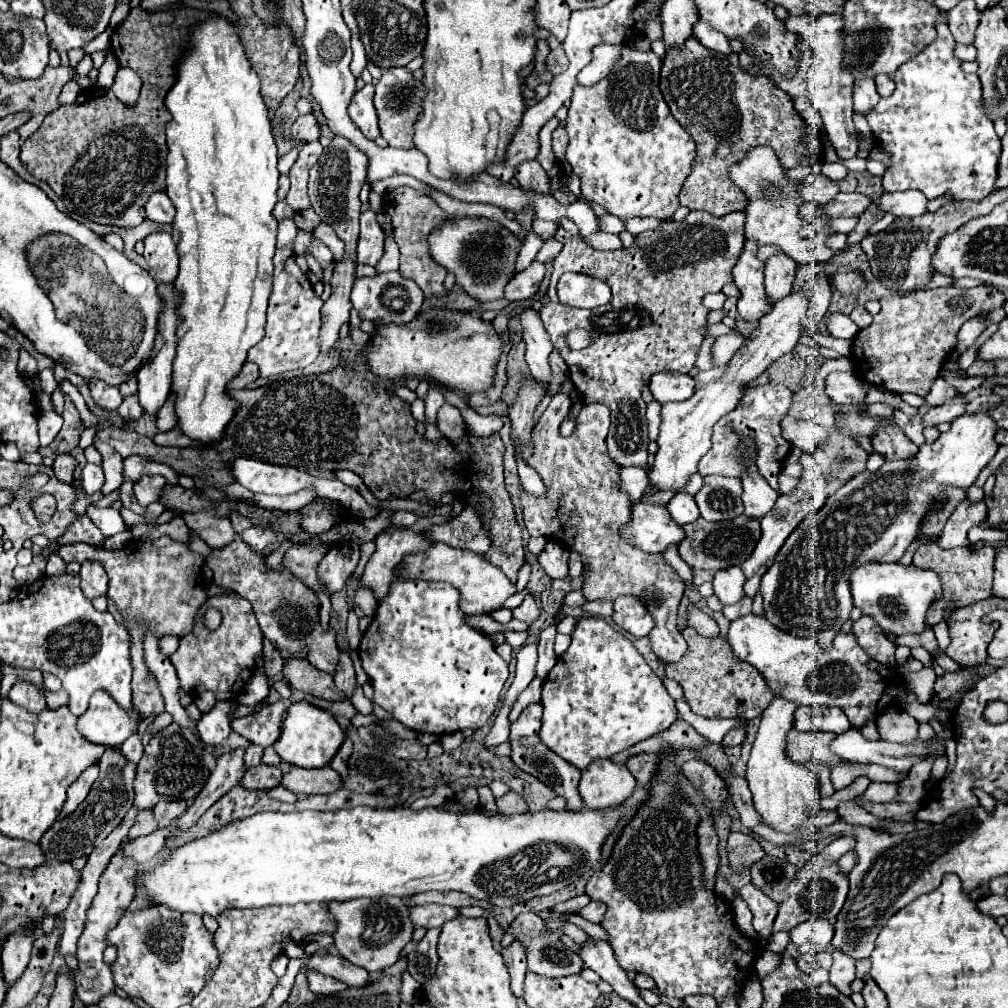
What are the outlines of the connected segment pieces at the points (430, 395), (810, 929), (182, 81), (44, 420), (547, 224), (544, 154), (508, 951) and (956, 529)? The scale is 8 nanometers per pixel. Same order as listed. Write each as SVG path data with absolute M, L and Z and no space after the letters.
M430 387L426 397L424 397L424 405L426 405L426 419L432 423L436 419L438 409L445 403L445 398L436 387Z
M820 917L814 921L804 921L802 925L796 925L790 931L790 939L802 955L826 951L832 935L834 935L834 927L826 919L820 919Z
M210 19L190 33L188 51L178 61L178 81L166 97L166 107L172 113L172 121L166 125L166 195L176 207L172 237L180 257L180 273L174 281L174 287L162 283L158 285L158 291L164 299L164 313L160 317L152 357L136 373L138 401L144 413L154 417L172 393L176 397L176 427L186 437L200 441L202 445L210 445L212 441L216 443L224 437L226 425L238 411L238 401L228 395L226 385L240 373L248 349L260 343L264 337L266 307L272 295L272 257L276 249L278 225L272 209L278 201L276 191L280 173L276 169L278 153L270 129L268 109L262 105L258 75L250 69L246 57L242 57L242 45L238 45L238 37L234 37L234 29L230 29L228 19Z
M44 411L38 415L38 435L42 445L50 445L62 427L62 417L54 411Z
M536 219L536 221L534 221L534 233L536 233L542 241L552 239L552 237L556 235L556 229L558 229L558 225L552 223L552 221L542 221L542 219Z
M553 117L539 132L540 151L537 160L552 179L559 173L559 163L552 151L552 133L559 126L559 121Z
M514 939L506 949L502 949L502 957L512 979L512 993L516 997L522 997L522 981L526 975L526 947Z
M964 499L958 509L950 515L942 537L938 539L938 545L942 545L942 549L952 549L952 547L960 547L960 545L970 545L968 541L968 529L982 525L988 519L988 509L982 501L974 503L970 499Z

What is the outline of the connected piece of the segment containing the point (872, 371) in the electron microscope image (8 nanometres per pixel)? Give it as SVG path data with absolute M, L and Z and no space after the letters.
M990 285L974 289L920 289L906 295L882 297L882 309L874 315L872 325L860 329L852 341L852 359L856 359L856 369L862 371L862 377L868 383L876 387L880 385L884 391L898 395L916 393L924 397L930 393L930 385L938 377L942 363L950 357L960 327L982 309L994 311L1002 307L1004 301L1006 297Z

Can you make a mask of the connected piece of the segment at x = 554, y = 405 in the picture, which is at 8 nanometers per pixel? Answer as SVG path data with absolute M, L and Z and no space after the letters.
M564 391L558 393L556 397L552 397L548 409L542 413L542 417L538 419L538 423L532 429L534 453L528 459L528 465L532 469L536 469L536 473L542 477L546 493L544 493L544 497L536 497L526 491L520 493L524 525L530 533L530 537L538 537L538 535L548 537L548 539L560 543L562 547L566 547L568 551L576 551L580 555L584 567L588 569L588 575L586 575L586 581L582 587L586 601L614 601L620 595L634 595L636 599L640 599L654 619L654 627L650 631L652 651L662 661L674 663L686 653L686 641L680 635L678 625L676 625L676 611L678 611L680 599L684 595L684 583L676 575L676 571L662 559L662 555L642 553L642 549L630 545L626 539L620 537L620 529L630 521L632 501L618 485L622 467L608 455L608 449L606 449L606 433L610 427L610 409L606 409L606 405L602 405L602 403L584 405L578 415L574 433L568 437L562 437L560 435L562 415L558 417L556 409L570 409L570 407L572 407L570 395L566 395Z

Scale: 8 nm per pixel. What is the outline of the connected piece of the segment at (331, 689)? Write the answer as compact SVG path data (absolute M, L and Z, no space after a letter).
M298 657L290 659L284 665L284 673L286 673L286 681L298 691L310 693L310 695L326 699L326 701L348 699L348 695L334 685L332 675L314 669L314 665L310 665L306 659L298 659Z

